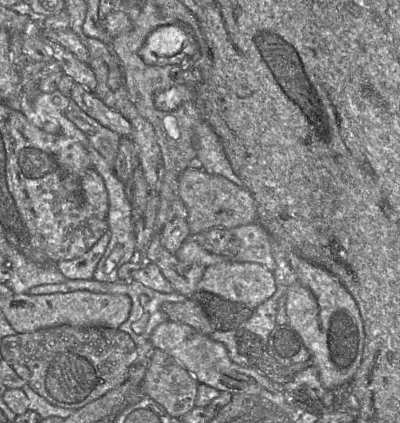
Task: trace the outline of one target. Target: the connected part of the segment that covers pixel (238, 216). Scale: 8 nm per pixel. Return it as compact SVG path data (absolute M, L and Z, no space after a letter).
M187 168L179 177L179 198L188 210L188 227L190 235L196 235L213 228L233 229L235 227L257 222L256 202L246 188L241 188L219 175L208 174L205 170Z

